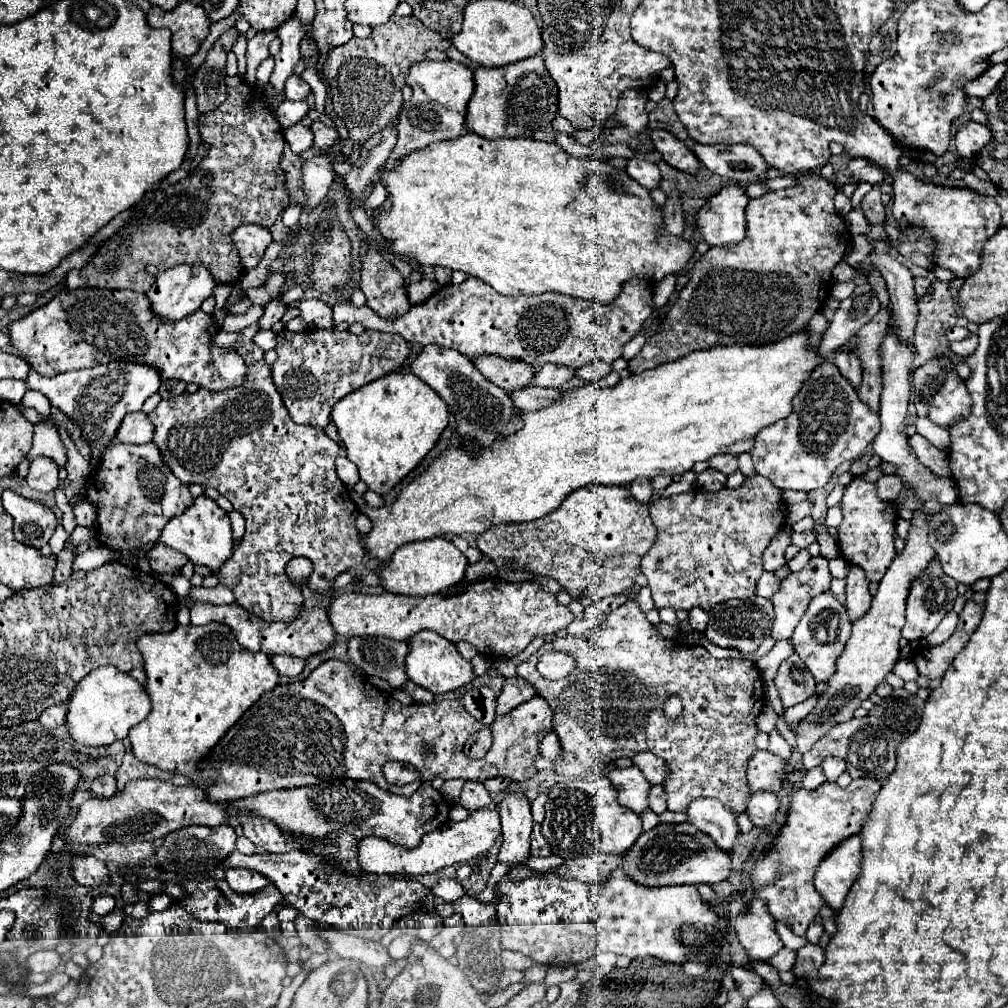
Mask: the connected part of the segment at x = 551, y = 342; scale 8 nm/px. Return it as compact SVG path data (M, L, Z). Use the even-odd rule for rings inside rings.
M468 276L462 284L446 284L440 286L426 302L412 306L404 316L396 320L388 320L378 316L376 312L368 310L366 306L356 308L350 300L338 300L334 306L334 322L360 322L366 330L378 330L378 332L392 332L404 336L412 344L428 346L428 344L438 344L442 348L454 348L462 352L468 358L476 358L480 354L494 354L502 356L508 360L522 360L526 364L532 364L534 368L540 368L542 364L560 364L560 366L570 366L570 368L582 368L588 362L594 360L604 360L604 362L614 362L622 356L624 344L630 342L642 328L644 320L654 312L652 306L652 282L632 278L624 284L620 296L604 306L598 308L596 304L564 294L542 294L542 296L504 296L496 292L492 286Z

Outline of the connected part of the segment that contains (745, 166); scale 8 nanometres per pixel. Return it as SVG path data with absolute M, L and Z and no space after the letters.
M696 142L692 144L692 152L710 172L730 178L738 184L756 182L768 170L768 164L762 160L762 156L746 144L704 146Z

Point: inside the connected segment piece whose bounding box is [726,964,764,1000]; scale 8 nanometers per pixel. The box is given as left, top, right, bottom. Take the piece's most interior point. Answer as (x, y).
(749, 983)

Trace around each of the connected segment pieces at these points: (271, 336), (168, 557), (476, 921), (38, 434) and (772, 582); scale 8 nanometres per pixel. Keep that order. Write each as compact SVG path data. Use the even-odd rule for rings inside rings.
M258 330L258 334L254 336L254 342L262 350L272 350L276 346L276 334L272 330Z
M156 544L150 552L148 552L148 560L150 560L150 568L154 572L174 572L180 570L188 558L182 552L176 552L174 548L168 548L164 544Z
M463 896L462 900L462 917L466 925L486 925L489 920L496 915L497 898L494 897L490 904L482 904L476 899ZM465 910L465 915L463 914Z
M34 424L34 446L30 456L50 456L60 468L66 464L66 448L60 440L60 432L52 424Z
M764 572L756 584L756 594L764 598L772 598L780 588L780 580L774 576L774 572Z

